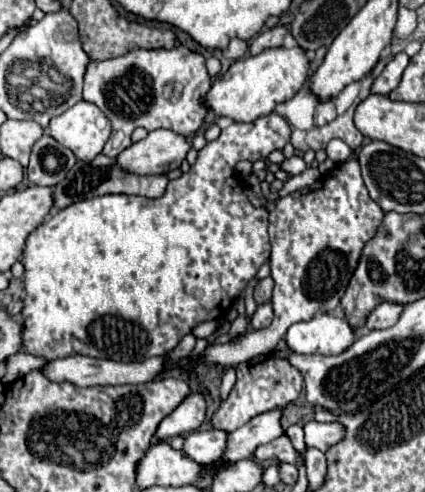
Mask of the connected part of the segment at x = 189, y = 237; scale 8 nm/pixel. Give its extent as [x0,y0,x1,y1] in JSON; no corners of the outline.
[22,112,290,362]

